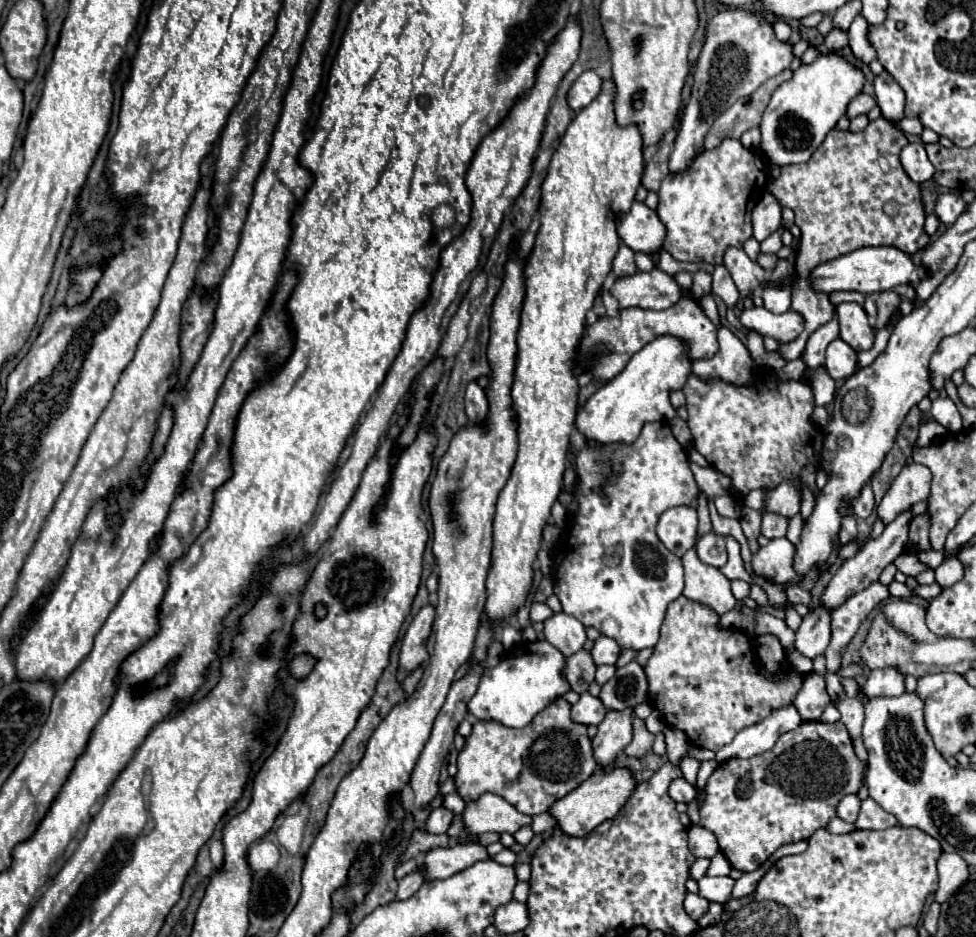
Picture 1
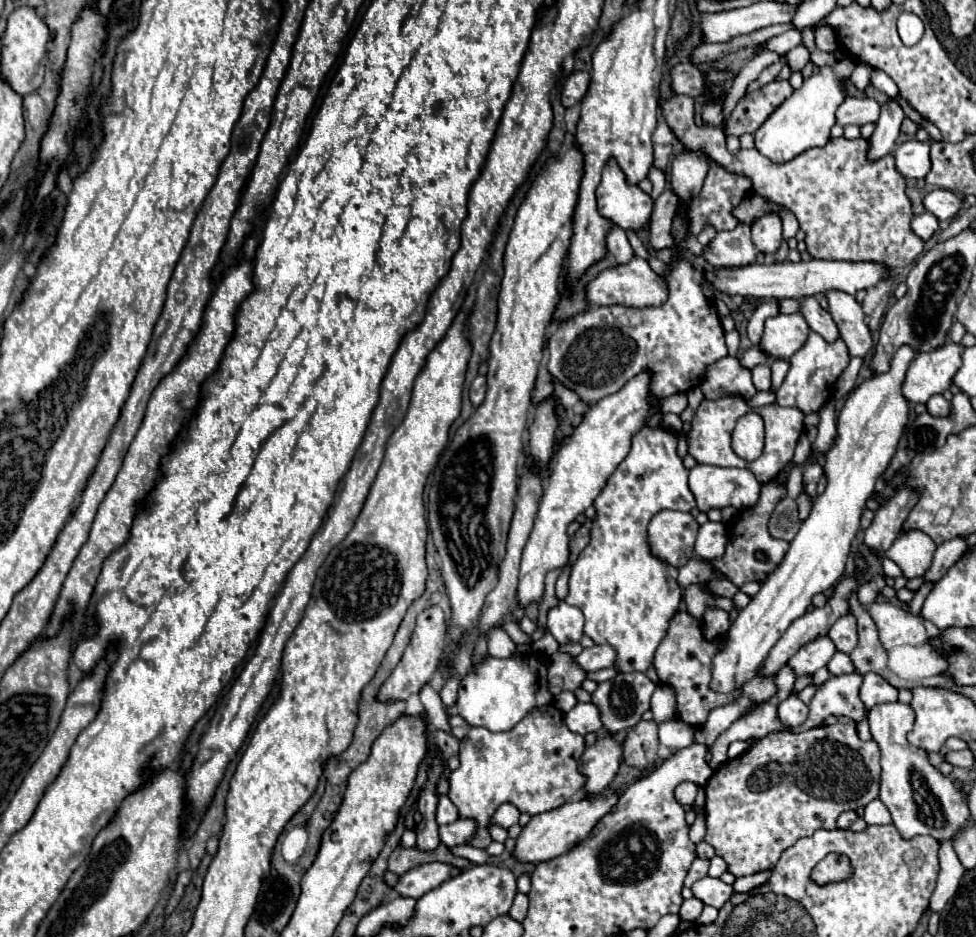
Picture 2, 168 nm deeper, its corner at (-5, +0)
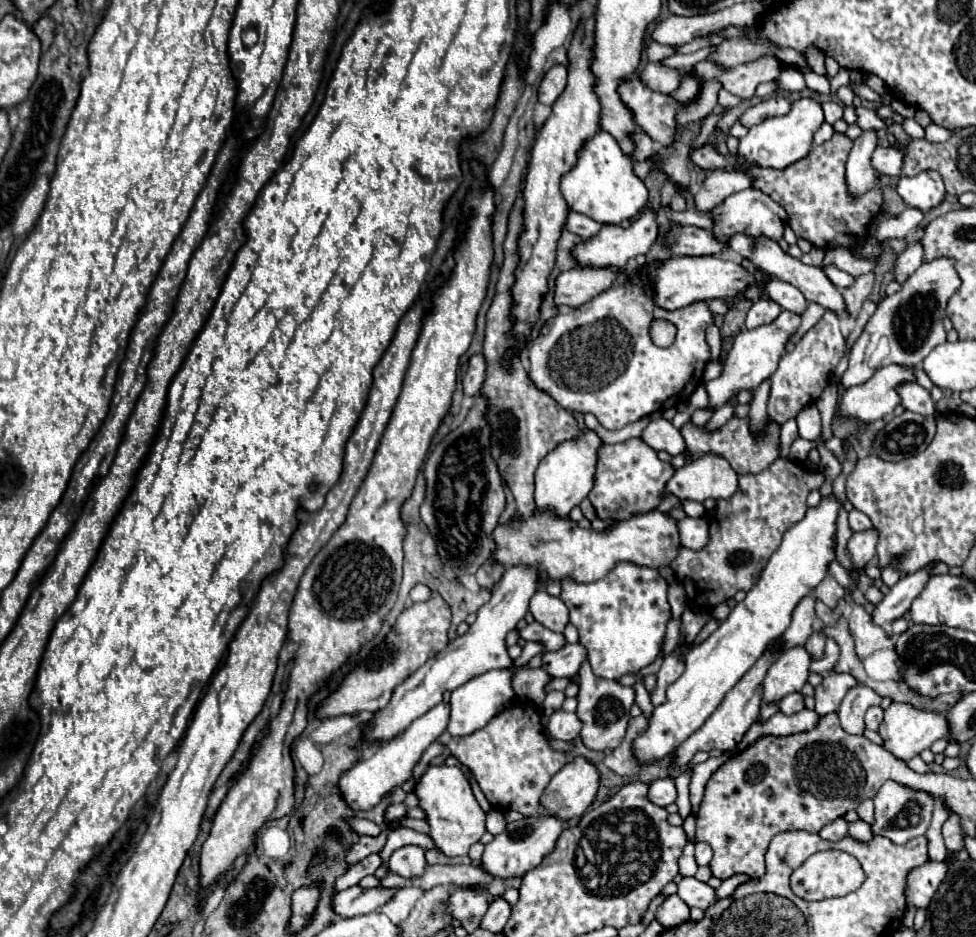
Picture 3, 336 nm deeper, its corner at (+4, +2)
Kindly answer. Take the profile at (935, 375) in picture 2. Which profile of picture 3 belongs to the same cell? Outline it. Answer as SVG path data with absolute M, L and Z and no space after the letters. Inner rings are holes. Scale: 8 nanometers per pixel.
M880 367L880 371L872 375L872 379L862 385L850 387L844 393L840 401L840 413L864 423L892 415L892 411L900 405L900 395L896 395L896 387L900 387L900 383L914 381L916 375L912 367Z

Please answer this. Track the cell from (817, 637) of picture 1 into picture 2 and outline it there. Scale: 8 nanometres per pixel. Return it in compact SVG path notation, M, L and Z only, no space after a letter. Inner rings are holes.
M821 637L817 641L811 641L809 645L803 645L791 659L789 659L789 667L793 669L793 673L799 675L813 675L817 669L825 667L831 657L835 655L835 645L833 641L829 641L829 637Z

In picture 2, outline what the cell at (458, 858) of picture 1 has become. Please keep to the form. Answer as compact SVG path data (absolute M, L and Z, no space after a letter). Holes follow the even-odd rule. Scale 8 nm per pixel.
M427 863L417 869L411 869L409 873L401 875L397 885L393 887L401 897L413 897L419 899L427 891L441 885L447 877L451 877L451 865L447 863Z

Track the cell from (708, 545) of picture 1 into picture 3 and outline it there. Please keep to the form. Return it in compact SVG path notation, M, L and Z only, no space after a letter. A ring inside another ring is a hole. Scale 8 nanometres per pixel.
M690 519L678 523L680 527L680 541L684 547L692 551L700 551L708 543L708 521L706 519Z

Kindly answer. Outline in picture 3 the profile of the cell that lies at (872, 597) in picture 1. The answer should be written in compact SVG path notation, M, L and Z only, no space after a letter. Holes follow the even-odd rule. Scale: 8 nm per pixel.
M814 631L806 643L806 649L808 653L814 657L814 659L820 659L822 653L824 653L824 641L826 641L826 635L822 631Z

